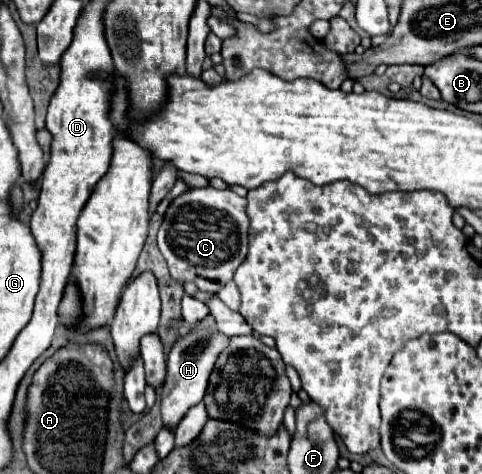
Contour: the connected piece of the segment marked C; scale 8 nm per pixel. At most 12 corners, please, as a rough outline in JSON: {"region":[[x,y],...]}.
{"region":[[211,186],[171,202],[159,250],[215,294],[247,256],[247,200]]}

